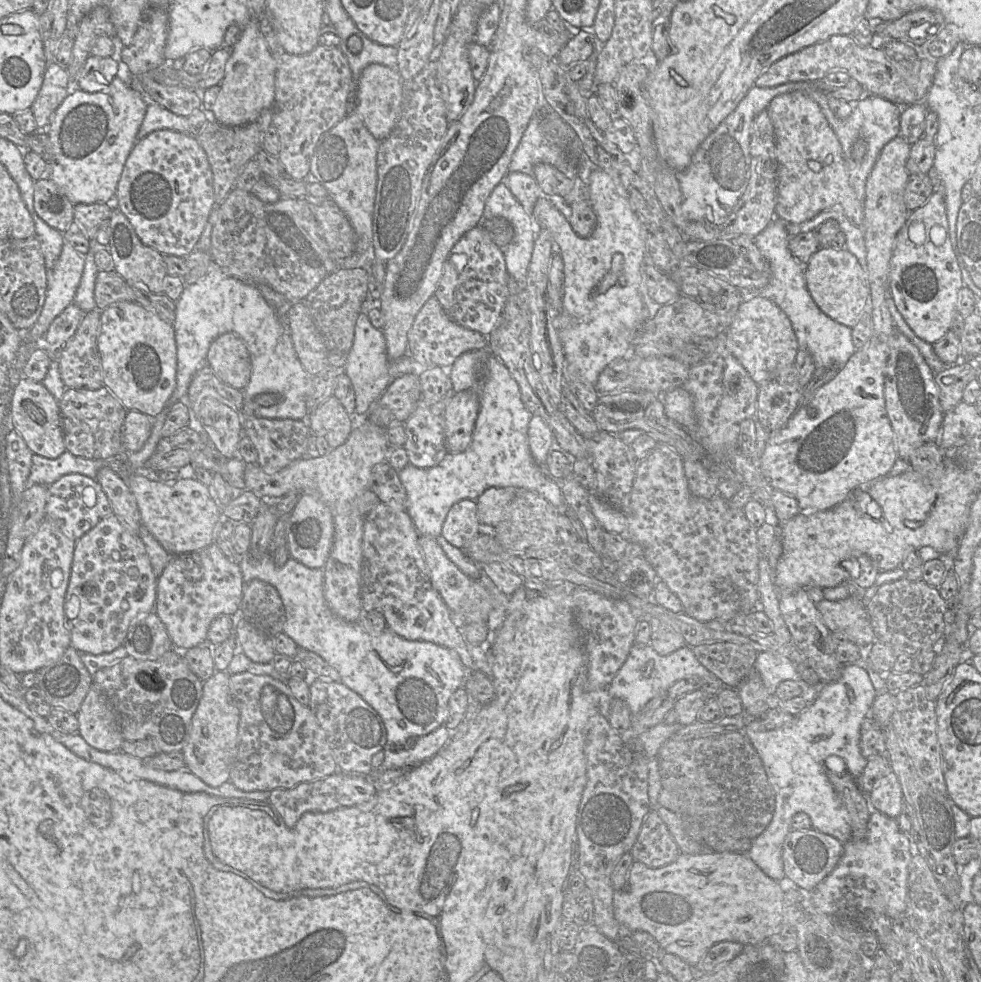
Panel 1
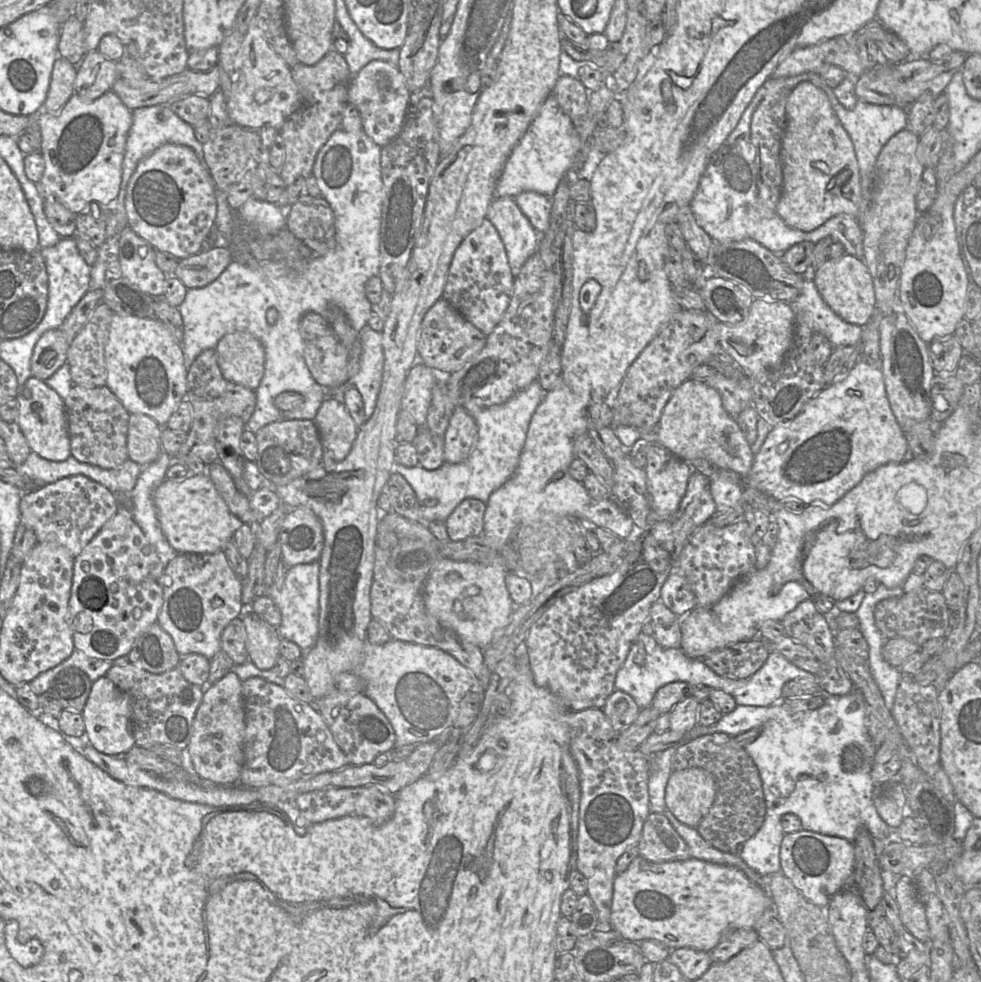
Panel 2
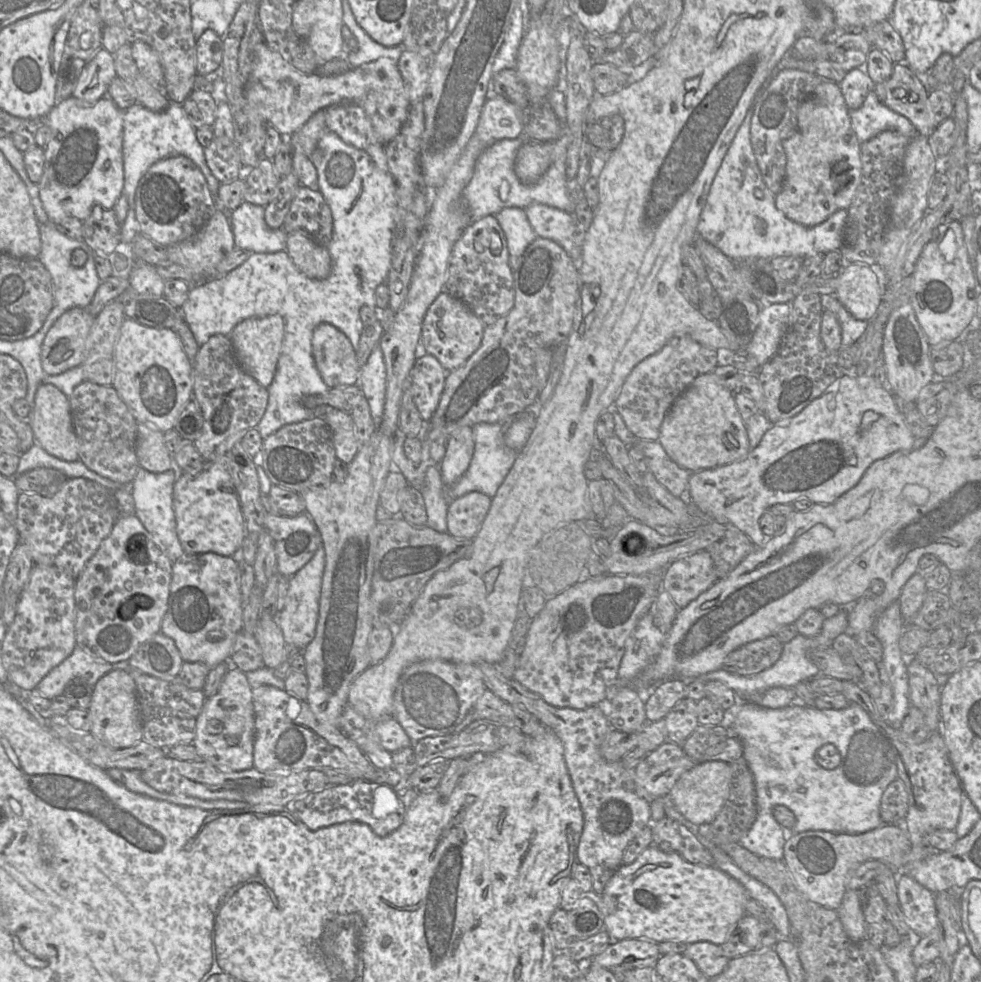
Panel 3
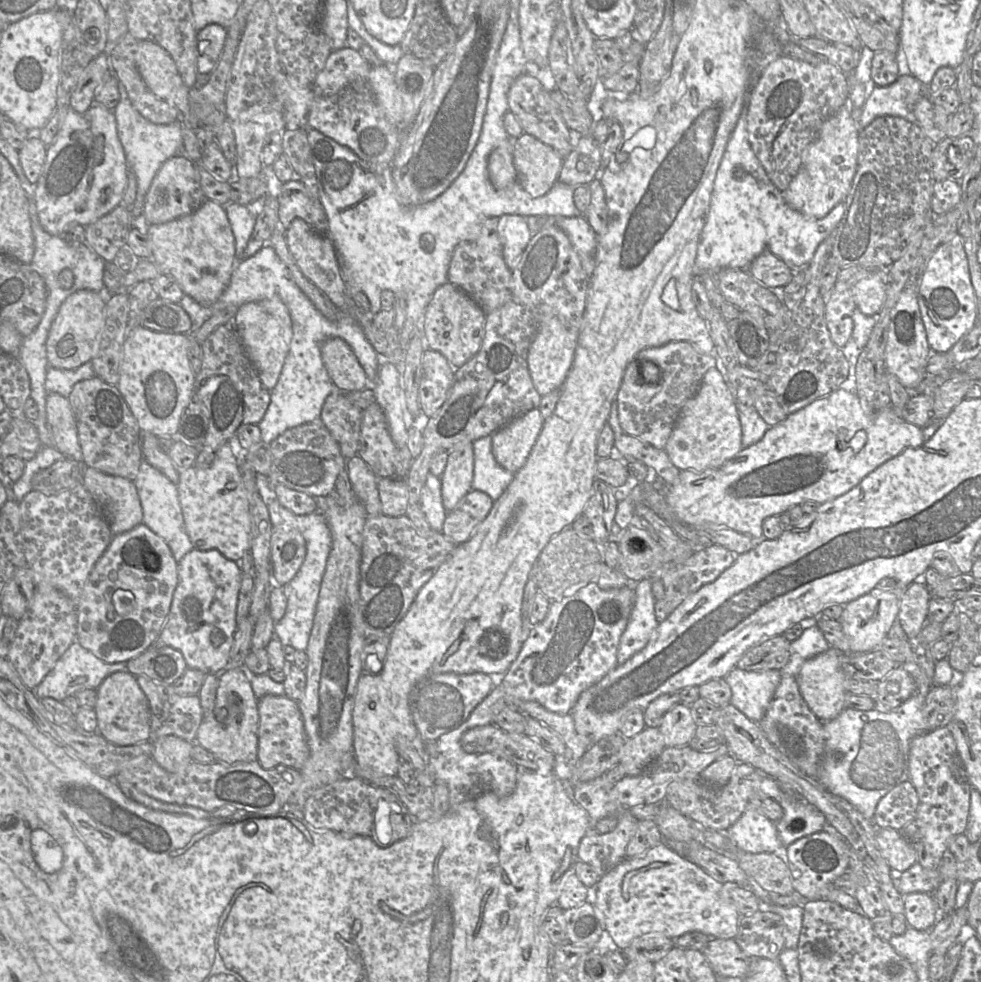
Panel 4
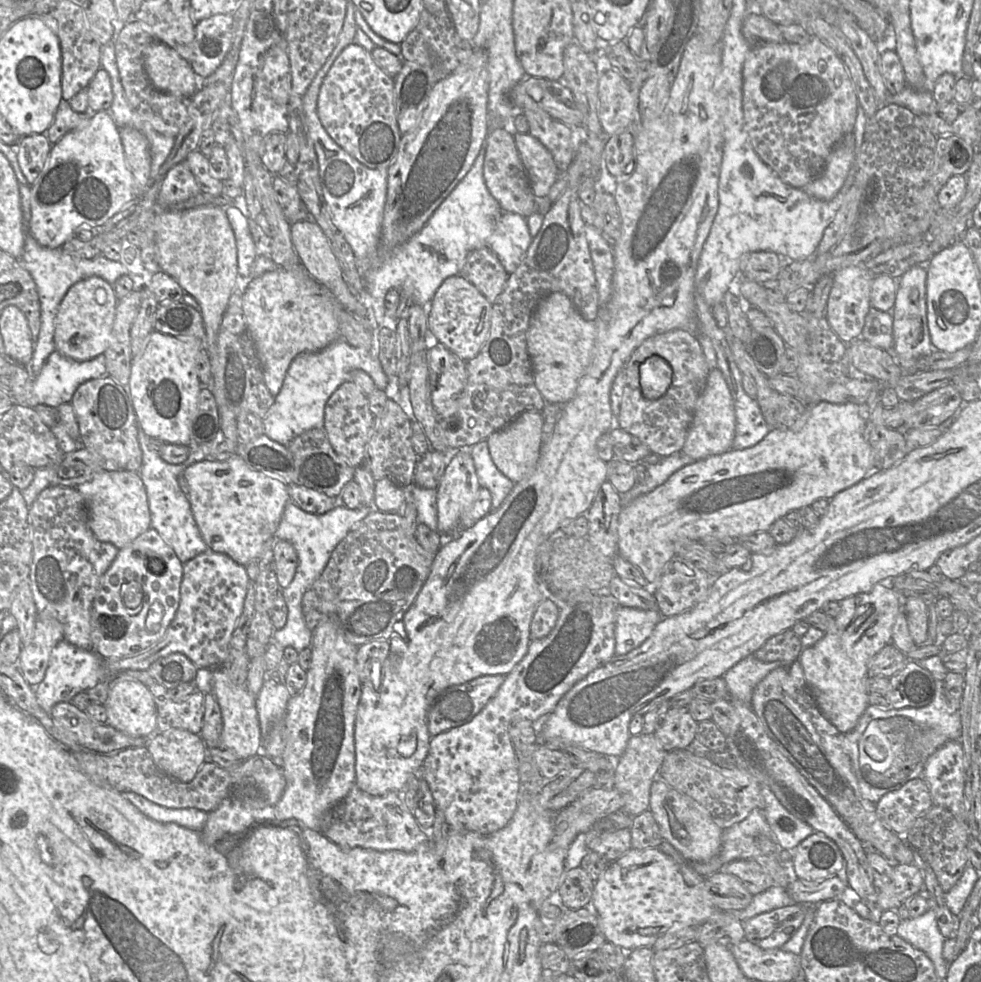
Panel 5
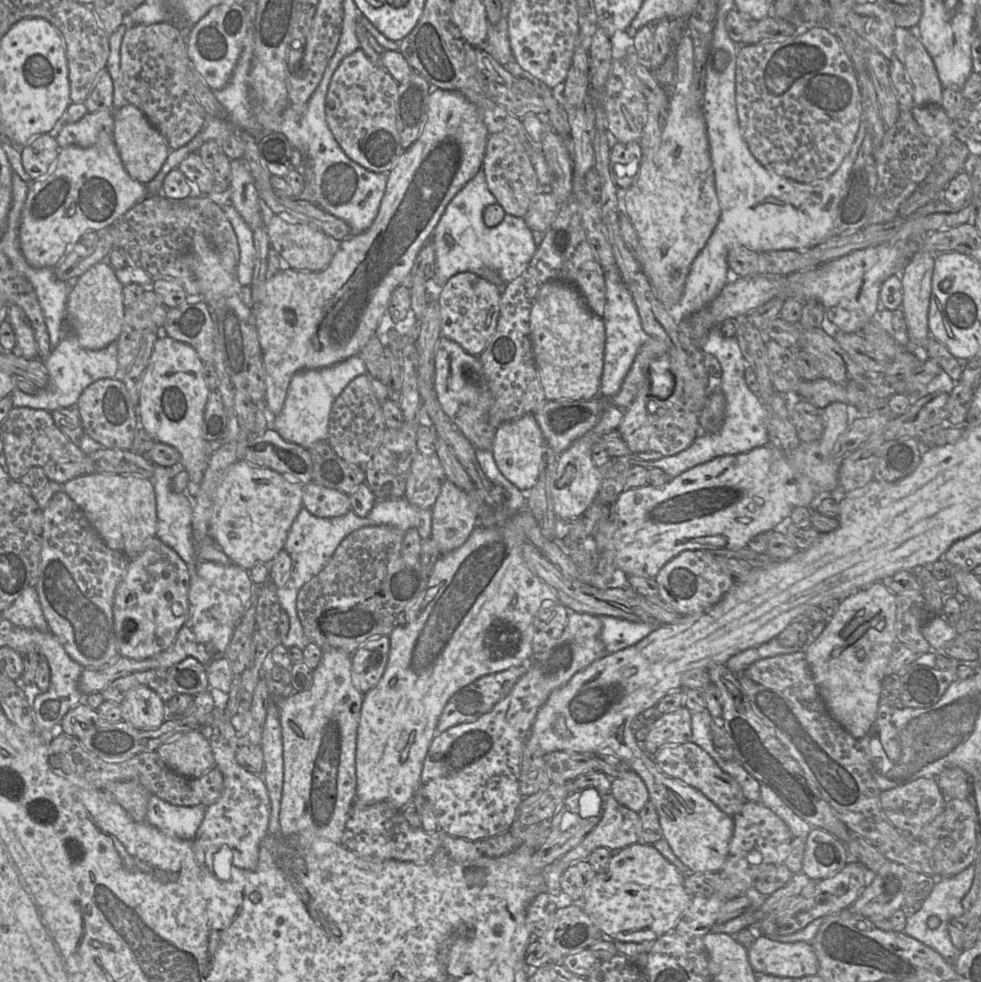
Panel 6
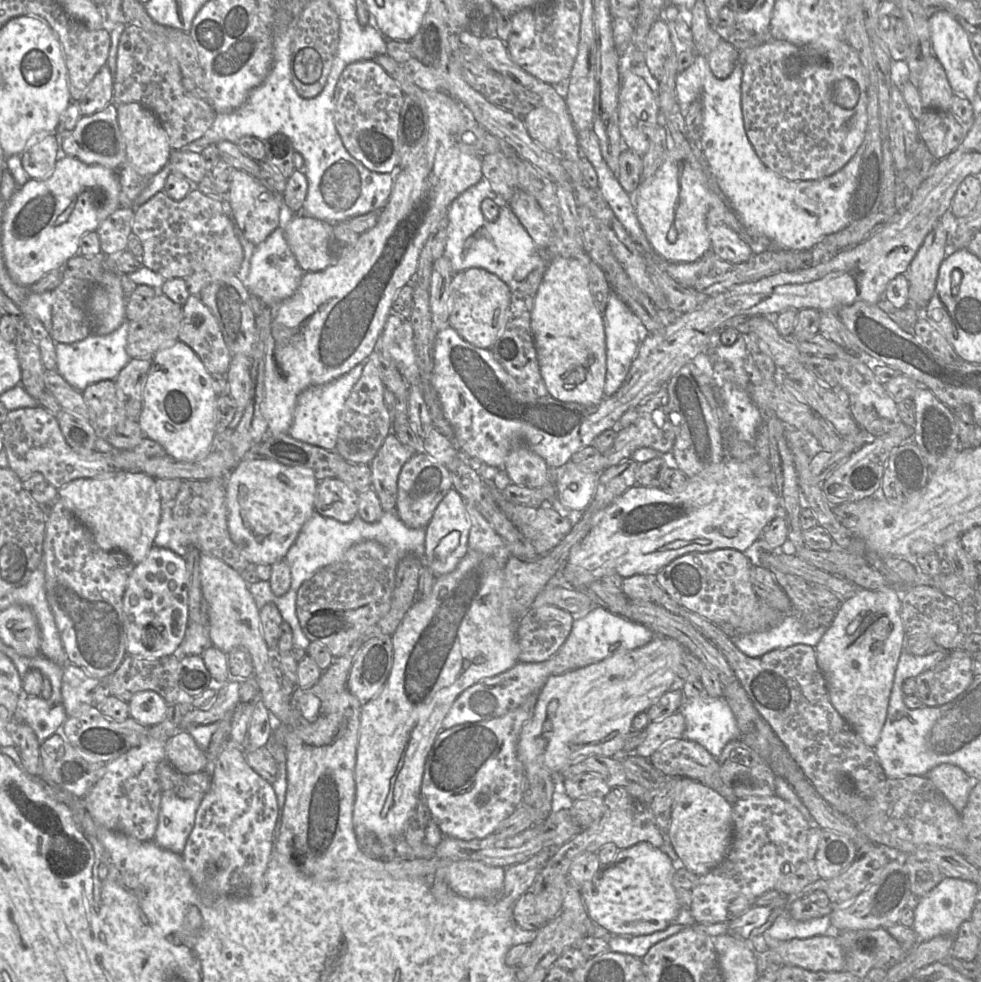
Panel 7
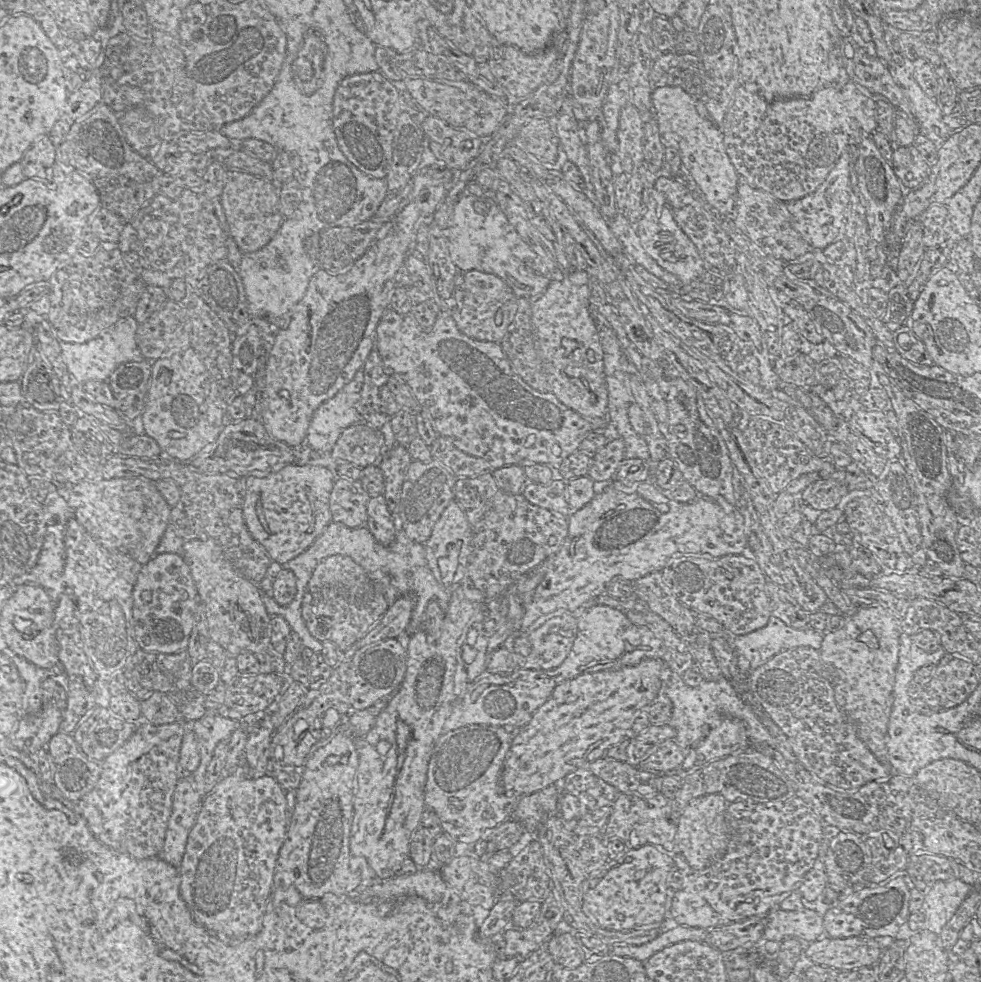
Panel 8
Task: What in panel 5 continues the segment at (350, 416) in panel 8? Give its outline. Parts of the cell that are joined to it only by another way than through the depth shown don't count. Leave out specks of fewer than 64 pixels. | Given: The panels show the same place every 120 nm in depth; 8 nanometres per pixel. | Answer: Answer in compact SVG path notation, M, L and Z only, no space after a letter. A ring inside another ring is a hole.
M340 338L340 339L336 340L335 342L331 343L330 345L328 345L327 347L325 347L322 350L319 350L317 352L304 352L304 353L299 354L298 356L296 356L293 359L293 361L291 362L290 366L289 366L289 368L287 370L287 373L286 373L285 379L283 381L282 387L281 387L279 393L274 397L273 405L269 408L266 416L262 419L263 420L263 426L264 426L264 434L267 435L273 441L276 441L276 442L278 442L278 443L280 443L282 445L287 446L291 442L291 440L293 438L295 438L296 436L304 433L307 430L310 430L310 429L313 429L313 428L324 428L324 408L325 408L326 402L328 401L329 397L335 392L335 390L341 384L348 381L349 373L352 370L356 370L356 369L360 369L360 370L363 370L364 372L366 372L372 378L372 380L374 381L376 387L379 390L384 390L387 397L389 399L392 399L395 402L397 402L402 408L404 407L404 405L409 405L409 404L404 404L404 402L402 402L400 400L400 388L401 388L401 386L399 384L398 377L394 376L394 377L391 377L390 380L388 380L388 377L385 374L385 372L384 372L384 370L382 368L382 365L380 363L379 357L377 356L377 354L373 350L366 350L365 348L355 348L355 347L351 346L346 340L344 340L343 338Z

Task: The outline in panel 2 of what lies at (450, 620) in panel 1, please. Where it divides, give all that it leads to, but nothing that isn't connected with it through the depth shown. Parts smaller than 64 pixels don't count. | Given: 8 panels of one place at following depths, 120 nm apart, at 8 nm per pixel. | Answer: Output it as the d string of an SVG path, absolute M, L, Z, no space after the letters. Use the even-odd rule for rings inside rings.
M380 515L374 548L373 580L370 589L372 617L384 625L392 639L438 648L453 656L469 669L480 684L486 685L489 681L490 673L484 663L484 649L461 640L452 631L442 627L427 612L424 602L425 582L406 581L389 566L391 551L398 540L397 535L390 526L382 521Z

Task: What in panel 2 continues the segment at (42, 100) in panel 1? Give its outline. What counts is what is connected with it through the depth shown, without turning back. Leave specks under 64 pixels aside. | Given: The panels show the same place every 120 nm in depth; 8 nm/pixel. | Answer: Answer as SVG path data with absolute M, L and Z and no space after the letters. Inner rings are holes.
M63 57L54 62L46 99L38 112L57 113L75 91L77 66Z

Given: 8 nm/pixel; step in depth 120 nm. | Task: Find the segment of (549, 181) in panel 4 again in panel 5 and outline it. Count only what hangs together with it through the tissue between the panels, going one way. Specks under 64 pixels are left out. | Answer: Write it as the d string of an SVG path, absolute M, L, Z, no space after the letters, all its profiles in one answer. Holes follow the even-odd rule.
M515 133L515 143L534 196L546 198L560 173L551 152L529 133Z

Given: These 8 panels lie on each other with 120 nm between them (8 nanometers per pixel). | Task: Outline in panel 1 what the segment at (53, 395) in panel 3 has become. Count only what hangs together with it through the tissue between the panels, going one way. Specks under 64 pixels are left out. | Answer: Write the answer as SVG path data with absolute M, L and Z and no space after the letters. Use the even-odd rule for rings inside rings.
M21 377L11 394L12 426L23 438L33 454L57 458L66 451L61 425L59 401L41 382Z

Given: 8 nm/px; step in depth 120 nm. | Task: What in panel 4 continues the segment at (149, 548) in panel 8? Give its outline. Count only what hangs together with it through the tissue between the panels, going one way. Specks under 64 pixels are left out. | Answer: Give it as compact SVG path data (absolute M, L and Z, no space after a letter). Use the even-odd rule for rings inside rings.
M88 467L82 484L103 510L113 535L143 523L143 510L133 481Z

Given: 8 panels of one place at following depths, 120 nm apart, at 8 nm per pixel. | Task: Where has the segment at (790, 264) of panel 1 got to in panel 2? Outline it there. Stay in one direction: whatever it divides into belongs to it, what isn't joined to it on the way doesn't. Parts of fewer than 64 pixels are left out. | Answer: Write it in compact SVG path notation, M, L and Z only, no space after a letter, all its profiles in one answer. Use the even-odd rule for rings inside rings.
M811 273L805 276L805 282L801 293L790 303L799 321L805 322L813 332L823 334L833 348L850 346L860 343L863 326L851 324L838 316L823 300L812 279Z

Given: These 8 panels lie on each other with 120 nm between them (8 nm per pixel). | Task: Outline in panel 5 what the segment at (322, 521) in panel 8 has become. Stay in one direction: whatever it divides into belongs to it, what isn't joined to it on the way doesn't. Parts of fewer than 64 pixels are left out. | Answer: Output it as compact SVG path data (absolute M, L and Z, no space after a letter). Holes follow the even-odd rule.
M236 454L232 455L229 459L225 461L203 460L196 462L184 470L183 476L189 485L188 500L190 502L194 520L207 546L214 552L224 553L228 555L236 563L243 566L247 565L251 561L258 561L263 552L264 544L269 539L274 539L274 534L282 518L285 505L290 501L287 489L289 484L285 484L282 480L270 477L263 472L253 470L244 462L244 460L239 455Z

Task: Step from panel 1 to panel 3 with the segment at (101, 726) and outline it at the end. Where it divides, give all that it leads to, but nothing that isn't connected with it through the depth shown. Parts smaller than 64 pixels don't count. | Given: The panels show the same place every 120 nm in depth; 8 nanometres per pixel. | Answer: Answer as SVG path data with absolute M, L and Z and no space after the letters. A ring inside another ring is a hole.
M116 669L100 678L93 688L87 711L91 719L90 733L101 744L111 749L122 749L143 741L137 687L129 671Z

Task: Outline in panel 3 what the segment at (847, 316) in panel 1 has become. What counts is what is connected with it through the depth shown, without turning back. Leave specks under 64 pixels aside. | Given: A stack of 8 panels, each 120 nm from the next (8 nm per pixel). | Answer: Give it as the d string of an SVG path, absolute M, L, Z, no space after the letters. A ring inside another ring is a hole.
M848 264L836 275L838 287L835 292L840 303L858 320L870 321L877 313L882 302L882 288L878 282L877 275L868 264Z

